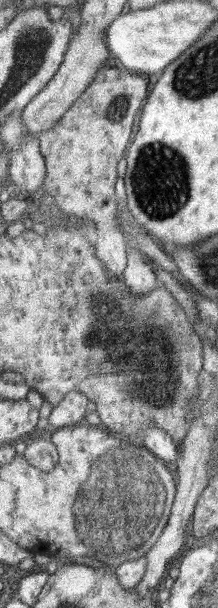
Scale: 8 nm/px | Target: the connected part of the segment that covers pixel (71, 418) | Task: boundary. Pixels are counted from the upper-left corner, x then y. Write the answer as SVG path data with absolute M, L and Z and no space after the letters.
M70 391L52 409L48 422L58 429L82 424L88 413L88 403L90 403L90 398L84 392Z

